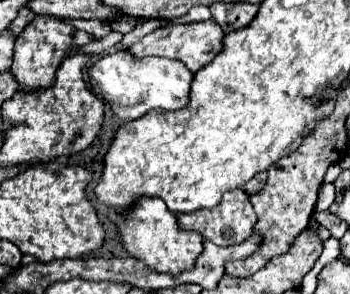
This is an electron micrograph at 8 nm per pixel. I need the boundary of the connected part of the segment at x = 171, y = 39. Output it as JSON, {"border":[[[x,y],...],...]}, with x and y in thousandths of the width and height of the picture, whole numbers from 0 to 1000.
{"border":[[[611,68],[549,75],[549,82],[480,82],[469,95],[440,102],[423,122],[411,122],[400,143],[377,150],[354,177],[377,184],[389,197],[411,197],[411,190],[469,190],[469,197],[514,204],[514,211],[531,218],[537,238],[560,245],[577,224],[589,224],[600,204],[611,204],[611,190],[634,170],[634,129],[640,129],[640,109],[623,95],[623,82]]]}

